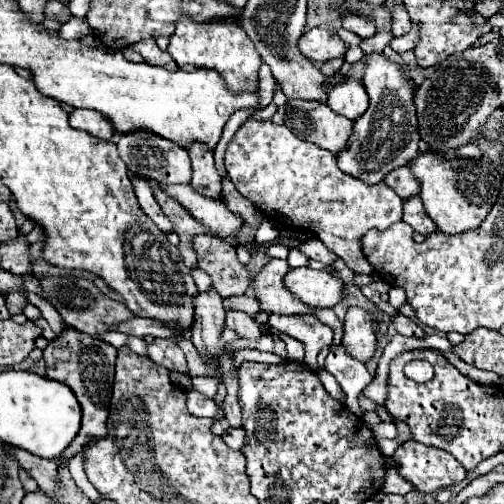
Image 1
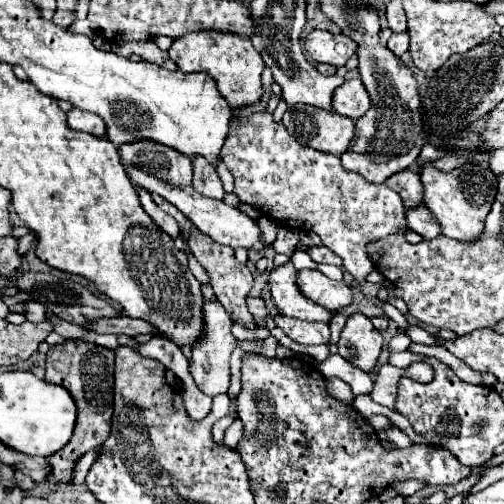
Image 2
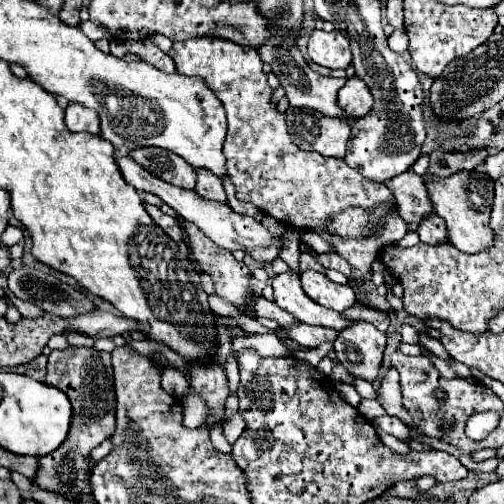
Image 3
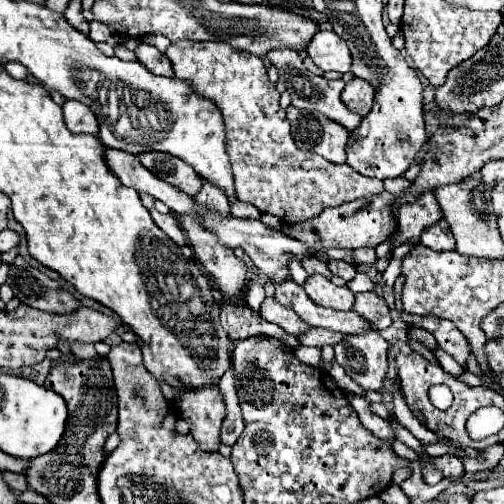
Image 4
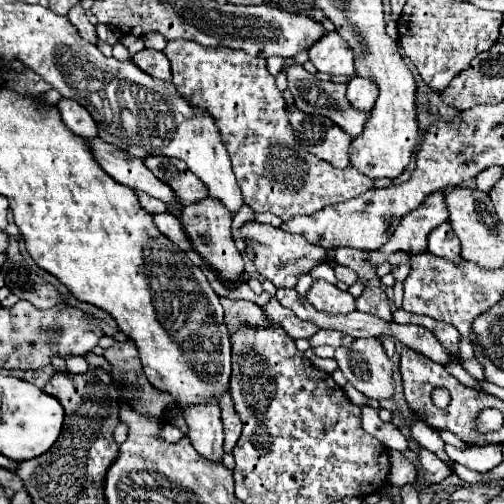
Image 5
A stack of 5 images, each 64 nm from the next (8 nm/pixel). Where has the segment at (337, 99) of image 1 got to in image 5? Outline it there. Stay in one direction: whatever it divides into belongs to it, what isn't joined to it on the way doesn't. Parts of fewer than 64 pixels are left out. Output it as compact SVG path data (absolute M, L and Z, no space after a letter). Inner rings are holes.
M354 76L350 82L348 82L348 92L346 92L350 104L354 108L362 108L362 110L372 110L374 108L374 102L378 98L378 86L368 80L368 78L360 78L360 76Z

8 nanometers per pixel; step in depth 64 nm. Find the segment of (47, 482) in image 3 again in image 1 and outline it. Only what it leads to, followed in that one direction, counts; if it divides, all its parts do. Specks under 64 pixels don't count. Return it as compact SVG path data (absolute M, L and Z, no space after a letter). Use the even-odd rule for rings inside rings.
M66 328L44 350L44 362L46 362L46 378L66 384L74 392L74 396L82 408L82 424L80 424L78 436L72 440L72 444L58 458L58 464L64 466L64 464L68 464L68 460L72 456L82 452L90 440L100 440L108 432L106 420L108 420L110 398L112 398L116 348L110 344L104 344L102 340L96 340L92 336L84 336L84 332L76 332L74 328Z

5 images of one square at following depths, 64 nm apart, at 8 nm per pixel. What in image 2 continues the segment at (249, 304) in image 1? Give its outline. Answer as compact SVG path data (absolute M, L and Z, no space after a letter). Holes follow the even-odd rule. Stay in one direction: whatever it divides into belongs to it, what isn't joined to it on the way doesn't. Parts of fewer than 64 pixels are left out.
M246 298L248 300L248 310L256 320L264 320L266 316L270 316L270 312L266 310L266 302L262 298Z

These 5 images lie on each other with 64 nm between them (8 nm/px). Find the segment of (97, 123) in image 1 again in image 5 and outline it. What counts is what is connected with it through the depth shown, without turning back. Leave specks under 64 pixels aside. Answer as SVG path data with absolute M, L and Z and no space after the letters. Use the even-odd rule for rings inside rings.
M60 98L56 108L58 108L60 118L66 124L66 128L72 130L76 136L82 136L82 138L96 136L96 124L94 124L92 116L88 116L88 112L84 112L84 108L76 100Z

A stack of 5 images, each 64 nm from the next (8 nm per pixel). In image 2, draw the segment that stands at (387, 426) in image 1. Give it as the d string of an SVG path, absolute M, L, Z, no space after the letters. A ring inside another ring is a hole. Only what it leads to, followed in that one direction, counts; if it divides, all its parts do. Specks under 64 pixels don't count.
M392 426L392 428L388 428L386 433L389 439L396 445L398 448L406 448L409 447L413 442L408 439L408 436L405 435L402 431L400 431L397 427Z

